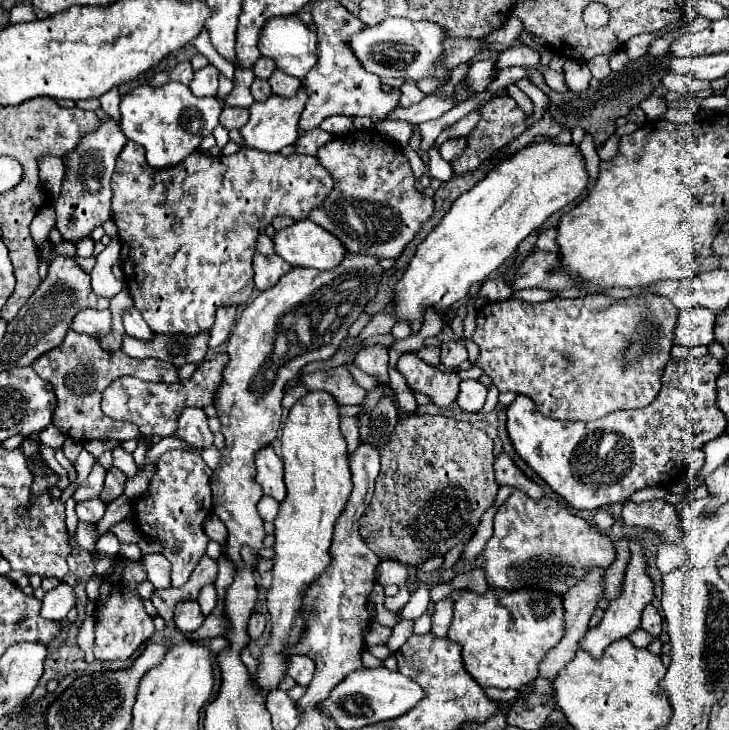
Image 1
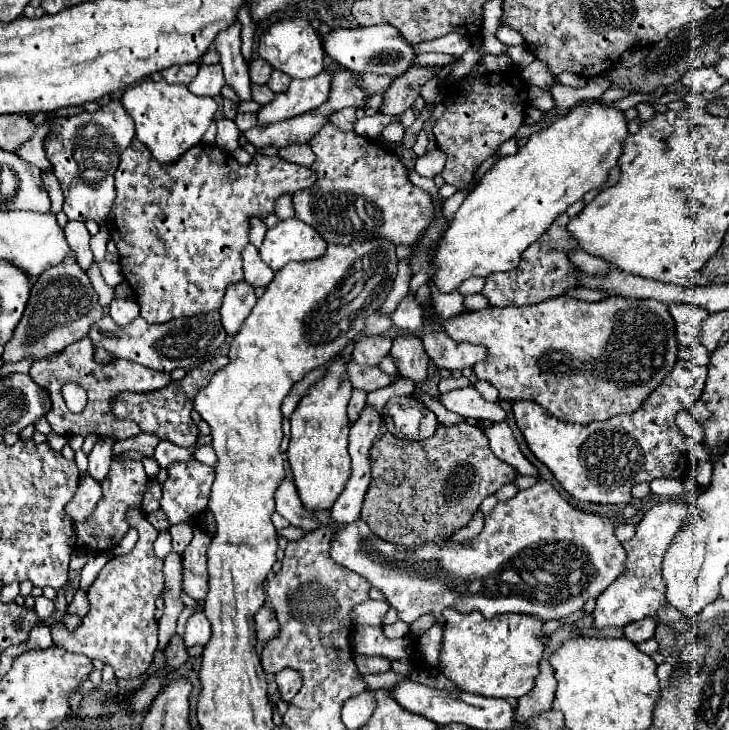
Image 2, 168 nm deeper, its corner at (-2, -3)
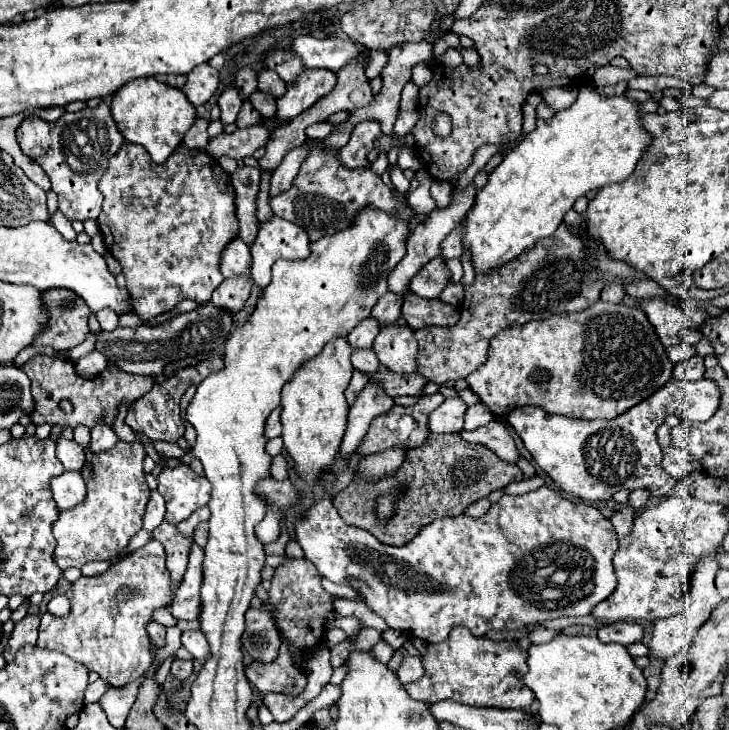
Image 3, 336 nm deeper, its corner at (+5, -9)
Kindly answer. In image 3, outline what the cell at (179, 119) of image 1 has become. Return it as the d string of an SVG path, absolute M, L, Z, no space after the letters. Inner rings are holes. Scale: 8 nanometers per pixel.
M155 77L135 79L123 85L123 89L113 95L111 113L119 125L121 135L129 143L145 147L157 165L163 165L171 157L171 153L183 143L185 133L197 119L197 109L191 101L187 101L185 93L171 85L159 83Z

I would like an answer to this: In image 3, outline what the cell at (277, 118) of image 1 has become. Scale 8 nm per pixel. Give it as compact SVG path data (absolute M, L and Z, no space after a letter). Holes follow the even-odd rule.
M305 69L301 79L287 85L287 93L277 99L275 119L291 121L307 111L321 97L331 93L337 83L337 75L327 69Z

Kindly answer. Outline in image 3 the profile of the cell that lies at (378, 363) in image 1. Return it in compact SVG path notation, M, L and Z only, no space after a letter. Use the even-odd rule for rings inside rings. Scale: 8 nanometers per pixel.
M369 317L367 321L361 321L349 335L347 341L353 349L373 349L373 341L379 333L379 325L373 317Z

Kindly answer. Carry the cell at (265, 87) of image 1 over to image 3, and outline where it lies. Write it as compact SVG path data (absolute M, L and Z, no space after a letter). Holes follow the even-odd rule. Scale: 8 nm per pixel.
M255 91L255 93L249 97L249 101L251 101L251 105L253 105L263 117L273 117L273 115L275 115L275 97L273 97L273 95Z

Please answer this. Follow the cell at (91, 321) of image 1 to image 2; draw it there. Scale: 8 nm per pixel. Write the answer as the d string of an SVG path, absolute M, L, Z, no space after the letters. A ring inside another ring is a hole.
M218 311L192 315L190 319L172 319L160 325L148 325L140 317L140 319L134 319L134 323L128 323L126 327L118 327L110 319L110 315L104 315L104 319L92 325L88 337L92 339L94 347L104 347L106 351L110 351L120 359L130 359L144 367L164 371L164 373L170 373L176 367L190 371L226 343L226 331L222 327Z

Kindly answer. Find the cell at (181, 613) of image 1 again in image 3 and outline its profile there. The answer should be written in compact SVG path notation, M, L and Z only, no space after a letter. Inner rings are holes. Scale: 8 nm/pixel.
M183 631L181 635L181 643L183 647L199 661L207 659L209 657L209 645L207 645L207 639L201 631Z

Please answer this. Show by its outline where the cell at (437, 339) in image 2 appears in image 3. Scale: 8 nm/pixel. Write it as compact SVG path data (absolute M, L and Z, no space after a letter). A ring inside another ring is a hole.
M559 225L559 229L551 235L539 241L531 253L523 253L515 265L507 265L503 273L495 273L495 277L475 277L475 283L465 287L465 301L469 307L461 309L461 321L453 327L425 327L415 331L415 339L419 341L419 373L433 383L445 383L445 381L455 381L461 377L467 377L473 373L479 365L485 363L487 349L491 337L495 337L499 331L507 329L507 325L523 325L531 319L547 319L555 313L573 313L573 311L583 311L585 307L593 305L599 301L599 293L603 285L607 283L617 283L619 277L623 279L633 279L633 277L645 277L643 273L635 271L631 265L623 261L611 259L605 249L595 243L595 239L585 237L585 245L579 237L575 237L567 225Z

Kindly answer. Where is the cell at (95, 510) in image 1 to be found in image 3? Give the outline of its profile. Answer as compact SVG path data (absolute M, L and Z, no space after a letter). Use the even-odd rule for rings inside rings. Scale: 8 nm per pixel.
M65 471L63 475L51 479L51 489L59 511L73 509L87 497L87 485L79 471Z

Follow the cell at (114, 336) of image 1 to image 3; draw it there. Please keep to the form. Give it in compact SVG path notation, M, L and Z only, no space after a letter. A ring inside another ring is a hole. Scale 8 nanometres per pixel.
M93 351L87 357L81 357L79 361L75 361L75 371L79 371L81 377L95 377L105 367L107 367L107 357L103 357L103 353L99 351Z

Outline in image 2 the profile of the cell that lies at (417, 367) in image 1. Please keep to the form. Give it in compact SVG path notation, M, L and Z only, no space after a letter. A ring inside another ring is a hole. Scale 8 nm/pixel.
M404 333L394 337L390 357L396 363L396 369L402 377L408 377L416 383L422 383L428 375L428 355L418 335Z

